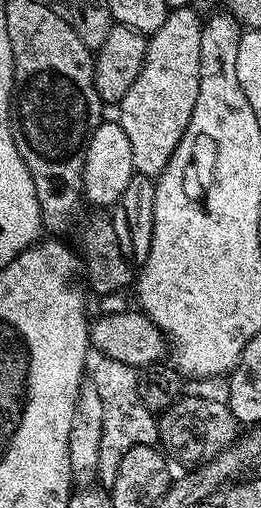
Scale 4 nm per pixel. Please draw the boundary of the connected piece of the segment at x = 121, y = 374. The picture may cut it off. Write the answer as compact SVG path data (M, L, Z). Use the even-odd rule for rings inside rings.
M103 356L92 363L89 378L97 386L97 395L101 397L101 407L105 423L101 425L101 454L97 480L100 485L109 486L117 477L121 460L131 447L138 444L154 445L159 440L159 426L156 417L147 409L142 394L139 393L141 376L136 369L125 362Z

